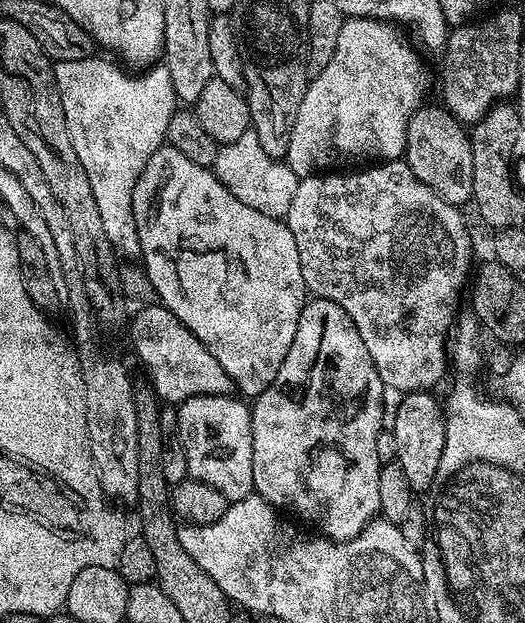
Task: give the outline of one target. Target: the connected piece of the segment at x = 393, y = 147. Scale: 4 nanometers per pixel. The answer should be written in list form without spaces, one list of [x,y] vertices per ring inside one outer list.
[[[355,16],[344,21],[334,57],[323,64],[318,76],[316,73],[310,79],[299,106],[287,153],[288,166],[298,177],[304,178],[318,170],[333,170],[336,164],[349,164],[352,160],[388,162],[406,155],[405,147],[411,144],[411,125],[425,96],[425,64],[400,30],[396,23],[374,20],[371,16]]]

